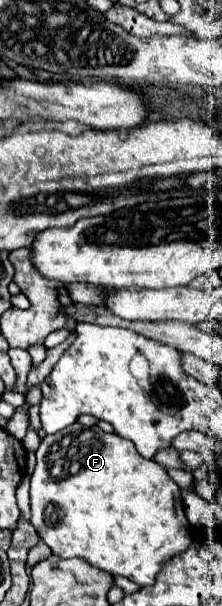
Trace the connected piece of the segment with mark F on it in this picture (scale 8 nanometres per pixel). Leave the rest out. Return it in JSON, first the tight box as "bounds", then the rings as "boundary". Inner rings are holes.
{"bounds":[31,423,193,585],"boundary":[[[73,423],[59,433],[47,435],[35,455],[37,467],[31,475],[31,523],[55,555],[63,559],[83,557],[111,575],[123,575],[137,585],[153,585],[163,563],[193,543],[179,485],[157,461],[141,457],[129,439],[117,437],[117,433],[105,433],[97,425],[83,427],[81,423]]]}

